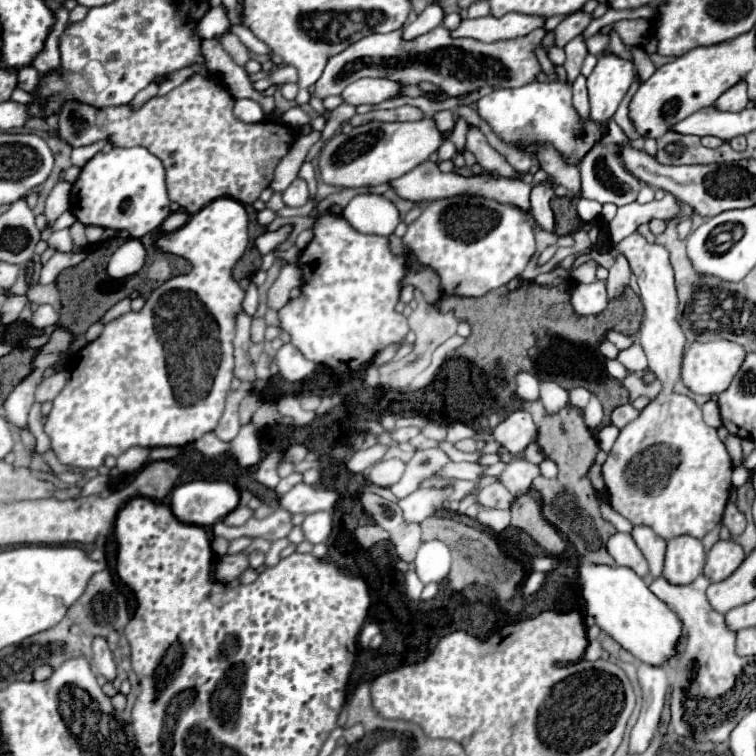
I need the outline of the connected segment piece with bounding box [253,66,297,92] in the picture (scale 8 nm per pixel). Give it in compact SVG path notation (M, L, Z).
M283 66L283 68L273 70L269 76L257 80L257 82L253 84L253 88L259 90L259 92L265 92L265 90L271 88L271 86L283 86L283 84L287 84L287 82L297 82L297 70L295 70L293 66Z

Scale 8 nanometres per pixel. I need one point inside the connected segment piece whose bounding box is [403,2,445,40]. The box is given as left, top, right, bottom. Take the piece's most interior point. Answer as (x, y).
(433, 15)

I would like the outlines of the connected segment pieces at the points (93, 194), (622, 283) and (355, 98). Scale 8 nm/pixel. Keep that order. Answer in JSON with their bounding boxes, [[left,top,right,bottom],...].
[[71,146,171,238],[607,256,631,298],[341,78,401,106]]

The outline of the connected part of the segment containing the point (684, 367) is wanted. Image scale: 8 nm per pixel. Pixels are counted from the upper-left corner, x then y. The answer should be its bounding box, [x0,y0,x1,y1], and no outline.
[681,340,745,394]

